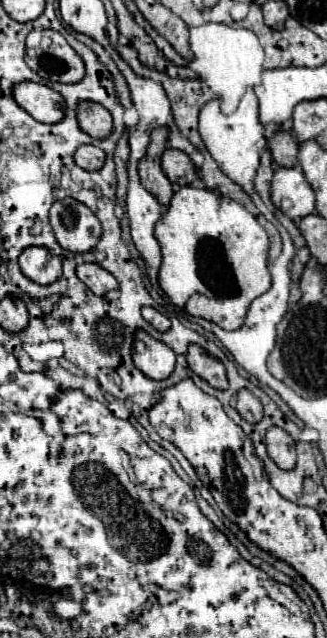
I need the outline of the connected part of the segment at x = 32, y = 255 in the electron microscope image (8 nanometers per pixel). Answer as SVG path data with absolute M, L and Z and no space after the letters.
M41 246L25 248L23 254L19 256L19 266L29 280L41 286L53 284L55 280L61 278L61 260Z

